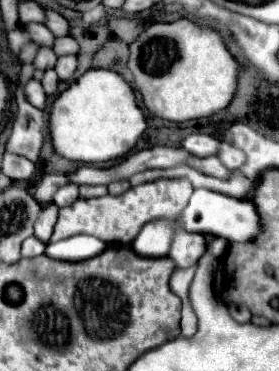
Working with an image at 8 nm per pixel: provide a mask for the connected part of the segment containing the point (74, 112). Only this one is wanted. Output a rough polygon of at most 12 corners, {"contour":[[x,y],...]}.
{"contour":[[89,69],[49,107],[53,151],[103,163],[145,131],[127,81]]}

